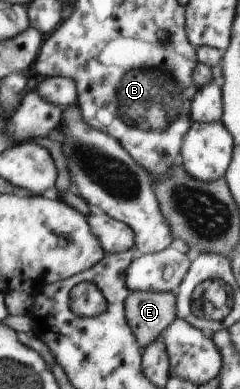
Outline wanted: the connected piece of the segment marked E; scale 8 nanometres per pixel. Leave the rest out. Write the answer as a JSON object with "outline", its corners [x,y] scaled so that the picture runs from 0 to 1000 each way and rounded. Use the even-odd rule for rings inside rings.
{"outline":[[[554,748],[521,774],[525,810],[554,841],[592,900],[675,861],[675,848],[725,825],[733,807],[733,758],[717,751]]]}

